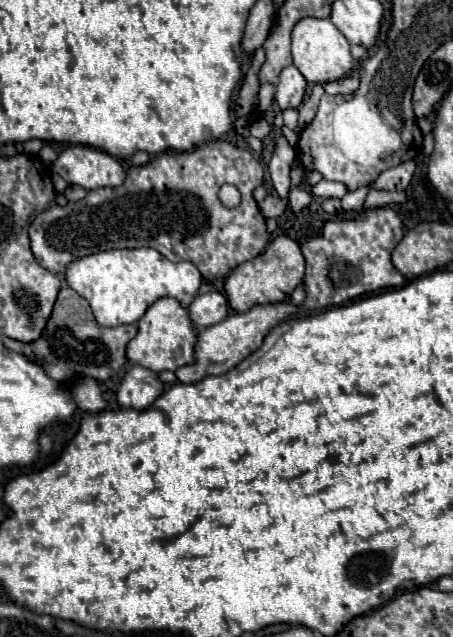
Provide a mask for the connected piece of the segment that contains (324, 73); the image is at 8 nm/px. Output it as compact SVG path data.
M303 18L303 20L299 20L291 32L291 44L293 44L293 48L291 48L293 64L305 76L305 80L311 84L325 84L331 80L345 78L355 68L355 60L349 52L347 38L327 18Z

